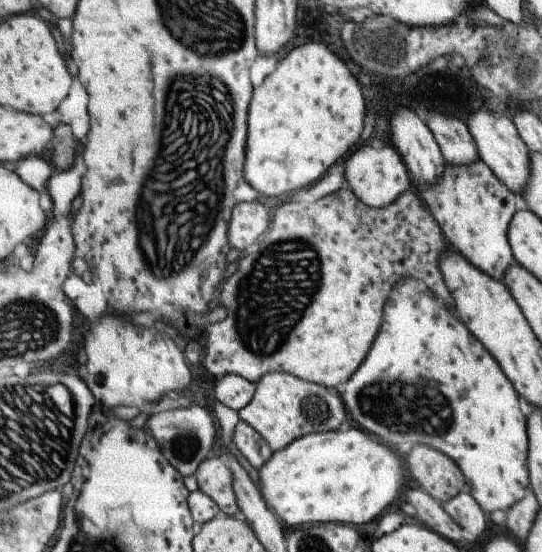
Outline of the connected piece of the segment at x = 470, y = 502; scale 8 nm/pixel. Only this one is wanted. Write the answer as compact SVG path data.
M461 493L450 502L443 504L447 513L471 533L483 533L487 529L487 517L483 506L469 493Z

